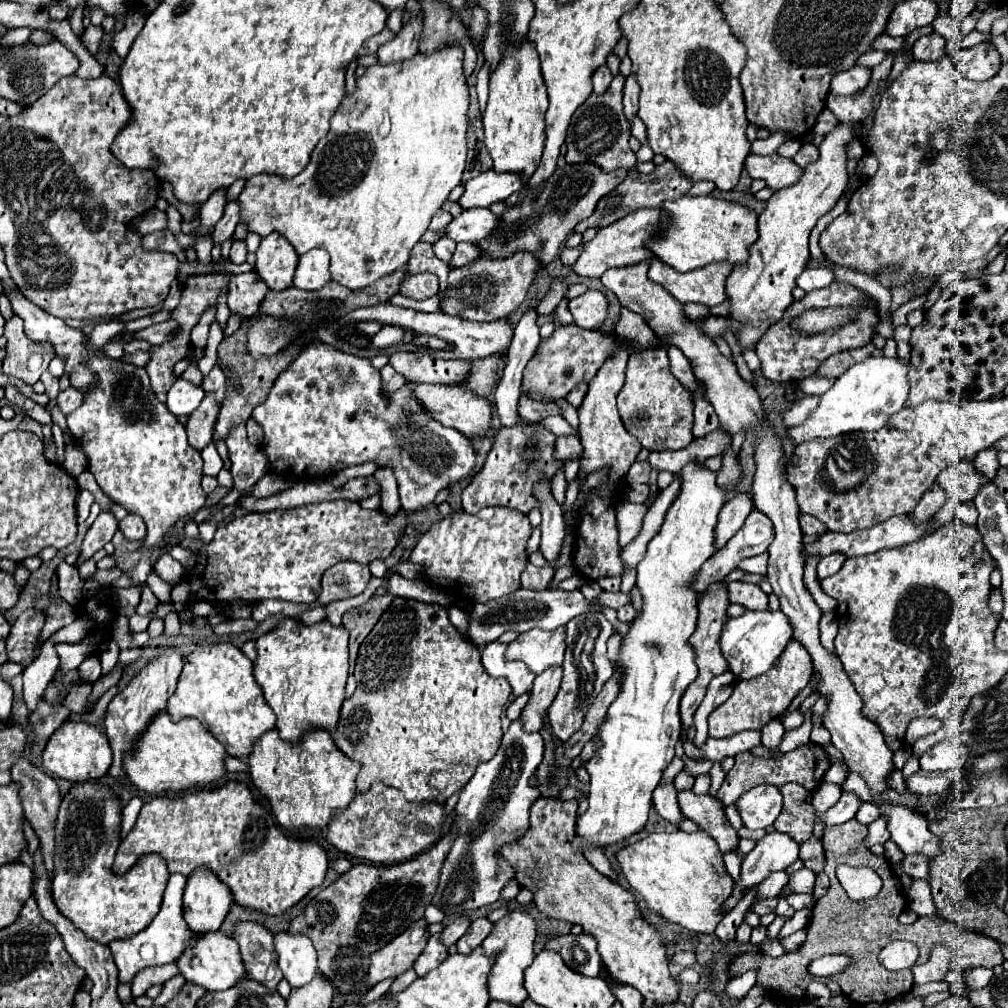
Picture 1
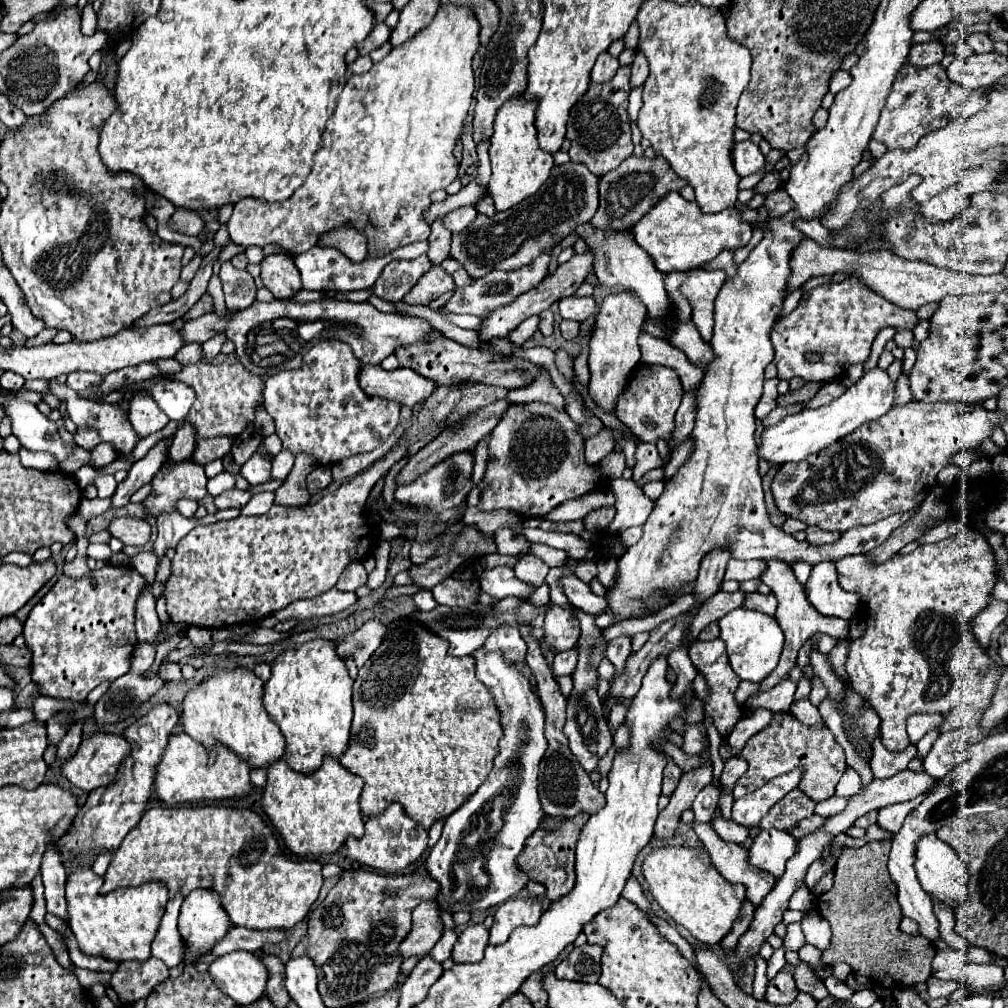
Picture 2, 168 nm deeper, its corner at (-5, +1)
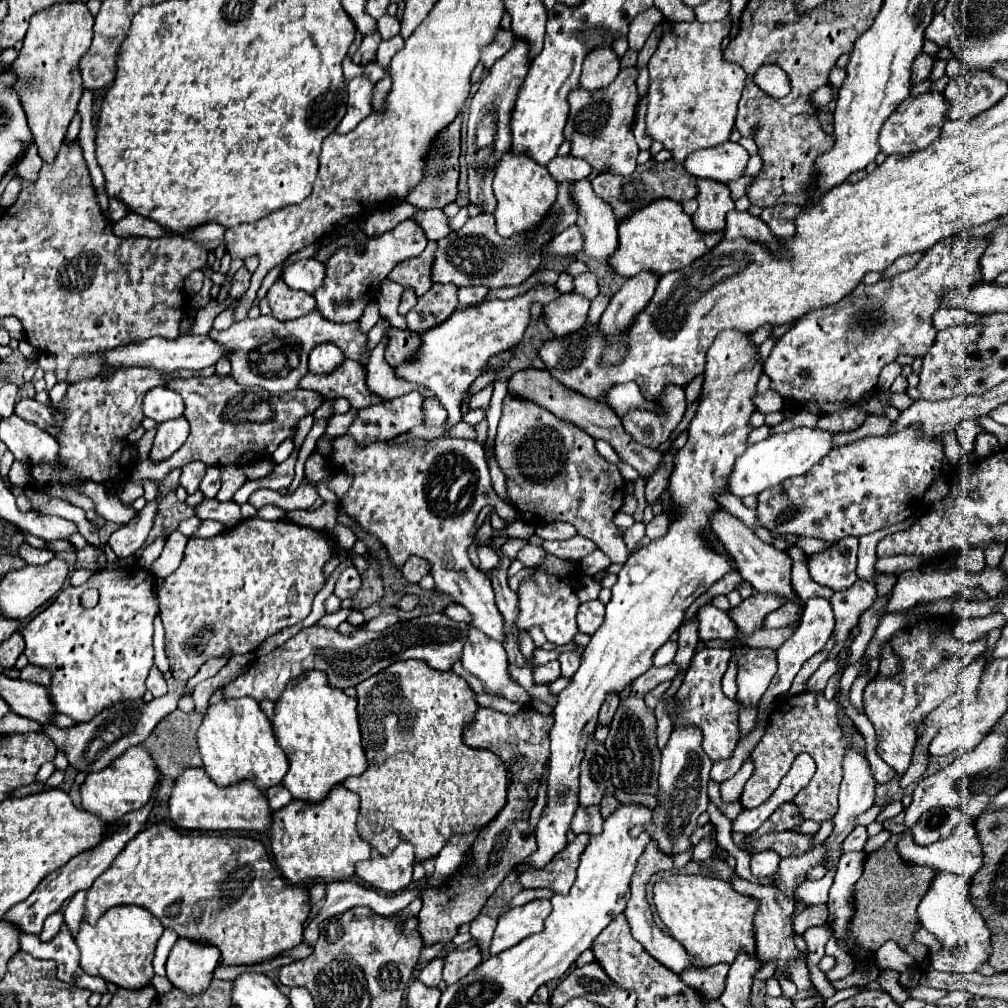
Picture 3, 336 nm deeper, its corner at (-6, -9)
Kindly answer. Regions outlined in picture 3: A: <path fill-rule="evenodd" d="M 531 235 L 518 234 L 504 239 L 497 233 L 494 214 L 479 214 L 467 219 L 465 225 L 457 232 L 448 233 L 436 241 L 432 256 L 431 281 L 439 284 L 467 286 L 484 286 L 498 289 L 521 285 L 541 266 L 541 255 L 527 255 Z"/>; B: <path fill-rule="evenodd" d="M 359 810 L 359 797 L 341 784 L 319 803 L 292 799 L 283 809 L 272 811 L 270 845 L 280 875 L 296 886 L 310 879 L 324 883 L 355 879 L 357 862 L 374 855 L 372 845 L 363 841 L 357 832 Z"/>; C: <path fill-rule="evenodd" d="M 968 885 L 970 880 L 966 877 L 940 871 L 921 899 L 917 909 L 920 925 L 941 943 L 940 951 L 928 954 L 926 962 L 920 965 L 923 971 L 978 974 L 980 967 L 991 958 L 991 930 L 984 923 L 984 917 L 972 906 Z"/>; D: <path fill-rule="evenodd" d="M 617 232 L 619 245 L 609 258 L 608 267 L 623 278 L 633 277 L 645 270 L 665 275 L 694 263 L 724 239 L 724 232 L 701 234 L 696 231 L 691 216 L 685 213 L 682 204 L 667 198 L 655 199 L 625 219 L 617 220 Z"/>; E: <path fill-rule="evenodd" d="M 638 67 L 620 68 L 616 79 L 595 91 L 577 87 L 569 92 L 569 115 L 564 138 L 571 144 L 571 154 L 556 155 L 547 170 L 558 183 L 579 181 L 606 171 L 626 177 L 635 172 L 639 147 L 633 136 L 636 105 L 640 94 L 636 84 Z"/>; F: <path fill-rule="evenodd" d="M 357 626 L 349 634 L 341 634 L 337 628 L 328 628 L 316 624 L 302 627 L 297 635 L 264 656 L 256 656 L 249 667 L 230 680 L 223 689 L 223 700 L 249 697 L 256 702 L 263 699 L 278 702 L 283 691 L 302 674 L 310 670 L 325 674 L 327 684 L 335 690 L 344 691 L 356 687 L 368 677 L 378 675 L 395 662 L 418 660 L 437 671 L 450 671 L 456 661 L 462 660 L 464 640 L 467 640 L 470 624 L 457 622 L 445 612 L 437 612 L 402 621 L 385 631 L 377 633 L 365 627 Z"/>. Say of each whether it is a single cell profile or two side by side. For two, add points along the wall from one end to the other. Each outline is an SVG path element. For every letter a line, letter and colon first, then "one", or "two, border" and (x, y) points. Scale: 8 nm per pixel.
A: one
B: one
C: one
D: one
E: two, border (570, 154), (588, 163), (594, 174)
F: one

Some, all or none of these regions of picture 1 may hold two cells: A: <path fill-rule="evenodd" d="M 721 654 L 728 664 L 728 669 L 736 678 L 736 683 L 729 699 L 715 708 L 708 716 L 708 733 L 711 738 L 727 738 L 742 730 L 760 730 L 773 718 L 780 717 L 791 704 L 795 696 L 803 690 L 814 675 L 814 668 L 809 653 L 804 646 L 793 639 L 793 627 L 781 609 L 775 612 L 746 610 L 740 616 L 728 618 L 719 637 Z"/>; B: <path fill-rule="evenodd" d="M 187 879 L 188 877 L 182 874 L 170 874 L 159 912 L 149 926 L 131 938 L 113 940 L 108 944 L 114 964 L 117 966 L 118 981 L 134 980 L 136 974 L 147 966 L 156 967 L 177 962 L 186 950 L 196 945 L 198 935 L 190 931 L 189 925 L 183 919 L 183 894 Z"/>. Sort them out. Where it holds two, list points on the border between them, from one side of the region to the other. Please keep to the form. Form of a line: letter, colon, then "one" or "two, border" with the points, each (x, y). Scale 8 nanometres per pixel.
A: two, border (792, 638), (780, 655), (763, 673), (736, 681)
B: one

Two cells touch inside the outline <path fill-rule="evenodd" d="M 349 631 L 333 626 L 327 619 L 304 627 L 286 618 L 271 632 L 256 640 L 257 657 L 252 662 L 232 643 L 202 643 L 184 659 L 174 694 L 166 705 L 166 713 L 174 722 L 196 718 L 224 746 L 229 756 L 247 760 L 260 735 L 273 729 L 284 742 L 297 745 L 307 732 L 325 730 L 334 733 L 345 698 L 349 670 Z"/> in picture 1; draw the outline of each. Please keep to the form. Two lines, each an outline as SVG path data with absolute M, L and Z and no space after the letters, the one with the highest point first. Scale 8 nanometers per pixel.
M286 618L271 632L261 635L256 640L257 657L254 661L254 677L263 691L267 705L276 716L277 733L284 742L297 745L307 732L325 730L334 733L340 718L341 707L345 698L345 683L349 670L349 631L333 626L327 619L323 622L304 627L295 619Z
M202 643L184 659L181 675L174 694L166 705L166 713L174 722L183 718L196 718L210 734L224 746L229 756L247 760L260 735L276 729L276 716L263 697L263 691L254 677L254 662L232 643Z

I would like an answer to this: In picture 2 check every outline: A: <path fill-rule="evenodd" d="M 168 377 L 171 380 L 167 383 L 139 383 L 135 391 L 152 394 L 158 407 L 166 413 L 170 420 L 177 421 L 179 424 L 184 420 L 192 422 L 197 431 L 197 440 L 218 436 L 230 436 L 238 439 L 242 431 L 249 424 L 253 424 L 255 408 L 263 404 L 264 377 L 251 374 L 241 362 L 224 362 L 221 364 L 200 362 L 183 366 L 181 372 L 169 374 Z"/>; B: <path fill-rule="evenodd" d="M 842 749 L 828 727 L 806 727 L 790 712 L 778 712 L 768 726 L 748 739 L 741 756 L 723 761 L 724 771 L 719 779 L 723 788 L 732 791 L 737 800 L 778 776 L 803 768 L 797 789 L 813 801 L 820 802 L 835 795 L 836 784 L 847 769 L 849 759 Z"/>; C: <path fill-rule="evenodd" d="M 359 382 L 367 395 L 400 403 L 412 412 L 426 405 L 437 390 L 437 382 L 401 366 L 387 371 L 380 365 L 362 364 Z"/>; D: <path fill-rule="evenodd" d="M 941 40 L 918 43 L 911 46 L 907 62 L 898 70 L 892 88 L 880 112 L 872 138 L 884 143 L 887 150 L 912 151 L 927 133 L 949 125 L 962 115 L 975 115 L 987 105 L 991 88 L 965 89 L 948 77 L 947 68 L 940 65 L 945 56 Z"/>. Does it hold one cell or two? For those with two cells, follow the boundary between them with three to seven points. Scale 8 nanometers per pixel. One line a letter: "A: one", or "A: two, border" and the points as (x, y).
A: two, border (171, 380), (181, 380), (187, 383), (195, 392), (195, 399), (185, 416), (186, 419)
B: two, border (741, 755), (745, 760), (746, 769), (735, 781), (732, 790)
C: one
D: two, border (907, 62), (909, 61), (918, 66), (939, 63)

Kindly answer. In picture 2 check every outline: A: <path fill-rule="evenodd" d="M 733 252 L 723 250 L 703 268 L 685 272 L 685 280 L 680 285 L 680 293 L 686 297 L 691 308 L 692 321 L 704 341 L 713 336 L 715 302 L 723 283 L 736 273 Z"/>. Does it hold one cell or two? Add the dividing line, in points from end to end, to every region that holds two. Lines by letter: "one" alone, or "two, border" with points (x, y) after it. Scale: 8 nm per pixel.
A: two, border (702, 268), (722, 268), (727, 277)

